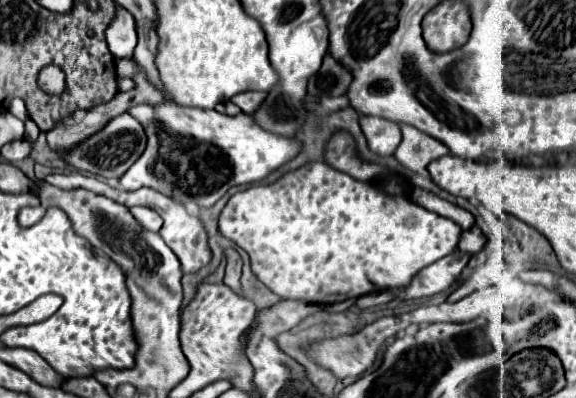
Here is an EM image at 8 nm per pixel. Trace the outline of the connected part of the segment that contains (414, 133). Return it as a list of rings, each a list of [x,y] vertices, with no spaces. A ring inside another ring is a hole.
[[[399,123],[399,127],[401,127],[403,143],[395,151],[395,159],[405,169],[413,173],[423,173],[431,161],[449,153],[449,149],[441,141],[429,137],[427,133],[403,123]]]

